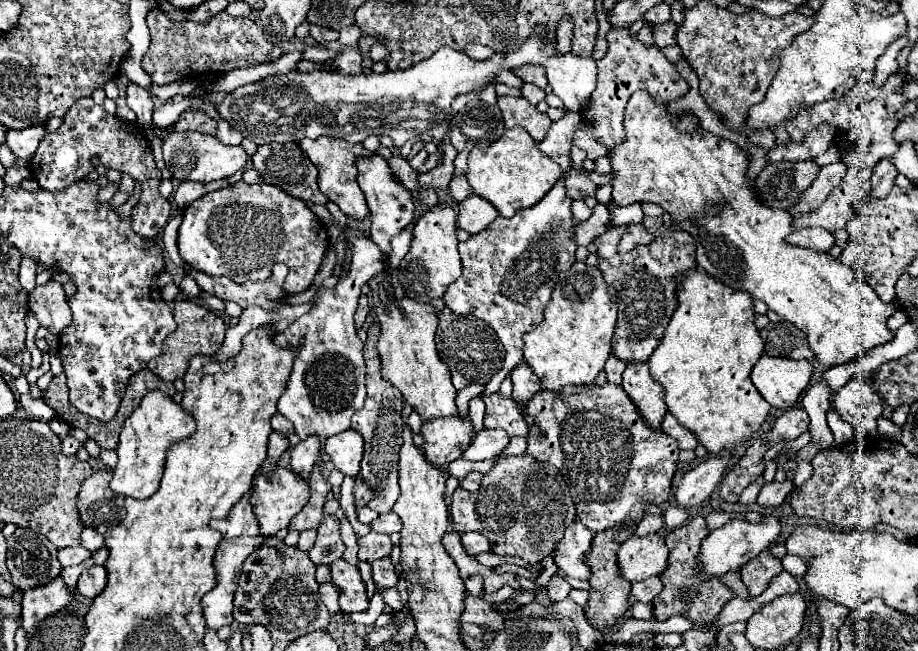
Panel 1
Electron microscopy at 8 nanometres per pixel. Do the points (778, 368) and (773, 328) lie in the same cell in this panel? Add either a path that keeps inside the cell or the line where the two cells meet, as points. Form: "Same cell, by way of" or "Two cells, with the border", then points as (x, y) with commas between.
Two cells, with the border (763, 354), (769, 355), (773, 358), (781, 357), (793, 360), (807, 359), (808, 361), (813, 362)

